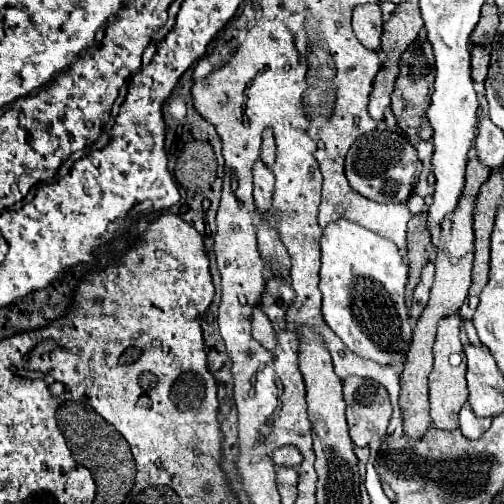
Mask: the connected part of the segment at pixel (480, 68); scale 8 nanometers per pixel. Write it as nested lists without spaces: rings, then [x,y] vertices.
[[[472,46],[472,78],[474,78],[474,82],[486,80],[488,66],[490,66],[490,50],[486,50],[484,46]]]

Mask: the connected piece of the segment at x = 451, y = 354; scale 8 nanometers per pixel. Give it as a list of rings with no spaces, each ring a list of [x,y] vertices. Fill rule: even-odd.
[[[450,314],[444,316],[438,324],[438,334],[434,342],[434,370],[430,372],[430,418],[436,428],[442,430],[454,430],[458,426],[458,412],[462,404],[468,400],[466,390],[466,358],[464,358],[464,346],[460,342],[460,326],[462,316]]]

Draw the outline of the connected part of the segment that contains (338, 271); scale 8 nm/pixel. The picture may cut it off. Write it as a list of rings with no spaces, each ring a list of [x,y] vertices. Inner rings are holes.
[[[338,220],[326,226],[320,244],[322,244],[320,292],[322,292],[322,314],[326,324],[360,358],[374,360],[382,366],[394,364],[394,362],[404,364],[408,346],[412,342],[412,326],[410,326],[410,316],[404,300],[408,264],[402,260],[396,244],[348,220]]]

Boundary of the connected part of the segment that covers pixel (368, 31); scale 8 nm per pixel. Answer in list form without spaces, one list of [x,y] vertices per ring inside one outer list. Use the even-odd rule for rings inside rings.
[[[378,4],[358,6],[352,12],[352,28],[356,38],[374,52],[380,52],[380,36],[382,36],[382,12]]]

